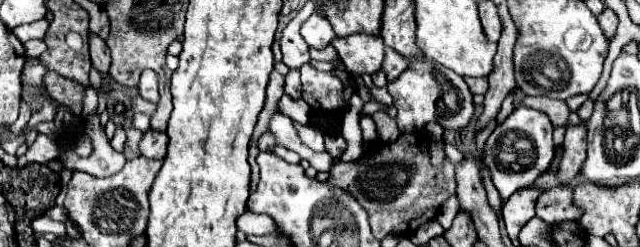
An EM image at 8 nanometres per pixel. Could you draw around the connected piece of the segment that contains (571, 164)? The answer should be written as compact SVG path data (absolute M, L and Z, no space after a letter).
M582 123L574 127L566 127L566 139L562 149L564 155L560 159L556 177L562 181L560 185L568 185L568 181L580 175L586 157L586 127Z

